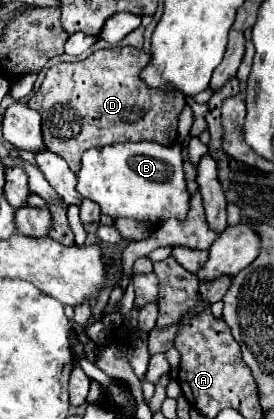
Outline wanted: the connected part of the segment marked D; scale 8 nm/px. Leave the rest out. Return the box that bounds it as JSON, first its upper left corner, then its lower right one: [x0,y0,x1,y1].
[28,47,186,173]

